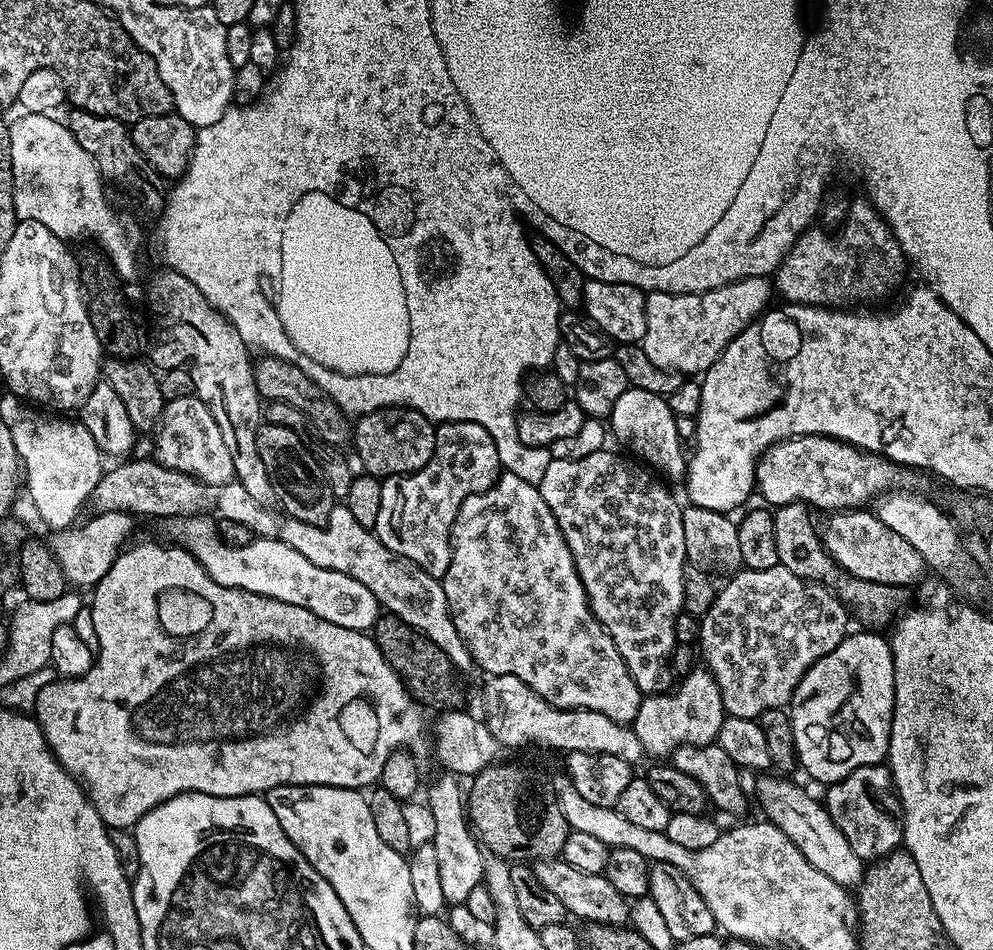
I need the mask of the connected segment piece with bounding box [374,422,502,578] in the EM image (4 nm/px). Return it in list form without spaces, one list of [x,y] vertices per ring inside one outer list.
[[[446,422],[436,429],[434,454],[426,466],[404,476],[383,477],[382,507],[375,533],[395,556],[443,578],[450,566],[452,523],[466,498],[485,492],[501,474],[496,443],[474,422]]]

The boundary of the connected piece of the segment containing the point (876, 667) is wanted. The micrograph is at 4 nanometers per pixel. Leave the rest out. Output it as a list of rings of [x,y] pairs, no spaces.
[[[876,630],[853,631],[845,636],[842,643],[830,654],[826,654],[813,666],[802,678],[802,682],[796,687],[796,693],[792,696],[790,715],[794,726],[794,738],[796,739],[796,754],[801,769],[805,768],[821,786],[836,784],[846,779],[854,770],[862,766],[881,763],[888,755],[888,743],[890,742],[890,726],[892,725],[892,711],[894,710],[894,658],[892,657],[892,645],[887,635]]]

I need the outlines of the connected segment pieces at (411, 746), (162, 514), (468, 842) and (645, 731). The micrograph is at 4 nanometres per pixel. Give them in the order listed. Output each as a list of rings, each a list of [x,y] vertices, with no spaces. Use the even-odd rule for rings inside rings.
[[[144,540],[141,544],[136,545],[133,543],[131,546],[125,547],[114,558],[114,562],[106,570],[104,577],[94,585],[90,592],[90,595],[92,595],[92,632],[96,635],[96,640],[94,639],[96,649],[92,661],[92,669],[79,678],[56,678],[51,684],[42,686],[41,692],[37,694],[37,702],[34,709],[34,719],[44,732],[48,748],[56,755],[57,762],[79,780],[81,788],[84,789],[84,793],[88,796],[88,801],[92,803],[94,810],[98,810],[102,822],[108,825],[109,829],[135,829],[138,821],[150,810],[154,810],[154,806],[158,806],[183,792],[214,794],[215,796],[255,796],[257,794],[266,794],[271,788],[286,786],[287,784],[293,784],[294,786],[318,786],[321,784],[322,786],[364,790],[379,781],[382,774],[382,766],[386,762],[386,758],[390,758],[390,754],[401,750],[416,750],[416,747],[423,742],[425,709],[412,699],[411,694],[408,693],[408,687],[404,685],[400,675],[389,666],[386,658],[382,658],[382,650],[378,650],[375,639],[368,632],[346,630],[346,626],[334,626],[334,622],[326,622],[326,618],[318,618],[318,614],[314,614],[311,610],[302,610],[302,606],[290,606],[290,602],[278,602],[274,598],[266,598],[262,594],[244,592],[241,588],[222,586],[218,582],[214,582],[214,578],[210,578],[206,574],[204,567],[184,548],[173,546],[168,542],[163,543],[159,544],[156,540]]]
[[[127,459],[103,474],[94,488],[90,504],[96,512],[127,512],[131,516],[156,516],[162,520],[173,516],[199,515],[205,508],[207,487],[193,476],[162,467],[155,459]]]
[[[443,775],[429,786],[426,803],[436,819],[435,843],[440,859],[442,894],[445,905],[451,906],[467,904],[470,894],[475,888],[483,885],[486,852],[470,827],[470,821],[466,815],[466,796],[462,788],[460,792],[461,781],[455,775]]]
[[[697,666],[697,668],[695,668],[695,670],[690,675],[683,677],[683,679],[681,679],[679,683],[677,683],[675,687],[673,687],[667,694],[661,694],[659,696],[645,695],[640,701],[640,710],[636,715],[636,719],[632,721],[630,727],[633,728],[633,730],[635,730],[635,732],[638,734],[638,742],[642,742],[645,753],[647,753],[649,757],[656,756],[652,758],[668,758],[671,757],[672,753],[678,751],[679,748],[686,746],[687,744],[690,746],[706,746],[707,744],[715,744],[716,735],[722,726],[725,715],[726,713],[724,711],[724,703],[722,702],[722,690],[718,688],[718,682],[714,678],[714,674],[709,672],[707,667]]]

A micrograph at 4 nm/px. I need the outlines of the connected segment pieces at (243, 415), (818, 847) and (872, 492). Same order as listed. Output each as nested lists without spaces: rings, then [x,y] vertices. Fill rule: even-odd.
[[[160,270],[149,282],[148,308],[152,311],[152,345],[148,348],[149,354],[160,356],[160,364],[164,368],[180,368],[183,364],[188,367],[188,376],[192,379],[191,391],[208,407],[214,422],[218,422],[222,442],[226,442],[226,450],[230,450],[230,462],[234,462],[235,483],[241,484],[246,494],[250,494],[250,498],[257,502],[275,501],[276,495],[270,486],[266,466],[262,466],[262,457],[258,455],[256,430],[262,420],[262,397],[258,394],[252,377],[254,364],[251,359],[248,361],[249,345],[244,337],[240,336],[226,317],[205,298],[202,290],[198,290],[198,286],[190,282],[190,278],[182,278],[182,274],[171,270]]]
[[[764,774],[757,780],[760,781],[756,784],[756,796],[768,815],[765,817],[771,824],[778,826],[778,830],[782,830],[782,834],[786,834],[786,838],[790,838],[790,842],[798,846],[798,850],[802,850],[806,862],[810,862],[814,870],[822,870],[826,878],[834,878],[838,886],[849,890],[859,889],[864,883],[865,861],[860,860],[858,854],[854,854],[854,850],[850,850],[846,834],[838,830],[834,818],[830,818],[827,807],[821,801],[819,804],[806,789],[799,788],[792,778],[777,778],[772,774]]]
[[[795,436],[792,440],[784,440],[768,448],[756,464],[757,491],[766,500],[764,502],[774,508],[781,504],[806,504],[813,509],[863,509],[885,492],[899,489],[903,485],[900,483],[903,482],[904,475],[905,469],[893,460],[887,460],[885,456],[875,456],[863,447],[848,444],[844,440],[835,440],[833,436]]]

